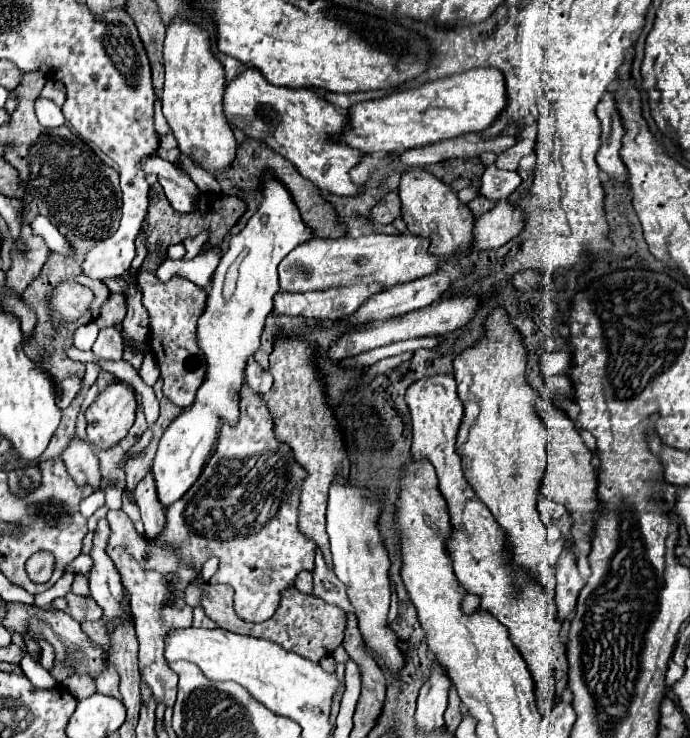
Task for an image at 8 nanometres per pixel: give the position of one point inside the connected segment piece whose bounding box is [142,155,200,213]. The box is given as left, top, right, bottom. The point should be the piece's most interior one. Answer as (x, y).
(183, 195)

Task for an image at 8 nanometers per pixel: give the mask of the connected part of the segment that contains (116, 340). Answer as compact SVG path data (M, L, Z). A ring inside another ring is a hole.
M116 327L100 329L92 351L102 359L112 359L112 361L122 359L122 337L120 337L118 329Z

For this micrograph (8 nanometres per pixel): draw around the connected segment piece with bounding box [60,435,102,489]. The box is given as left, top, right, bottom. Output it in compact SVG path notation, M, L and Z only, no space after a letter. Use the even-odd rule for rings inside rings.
M78 435L70 439L70 443L60 453L68 473L78 481L80 485L94 485L94 489L100 487L100 469L98 469L98 457L92 451L90 443L82 441Z

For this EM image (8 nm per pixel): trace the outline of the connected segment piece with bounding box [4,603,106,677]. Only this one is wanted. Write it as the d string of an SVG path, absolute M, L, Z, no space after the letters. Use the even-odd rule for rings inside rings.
M6 603L6 611L8 611L4 621L6 629L18 633L24 633L24 629L28 629L34 639L48 639L56 649L56 661L66 661L68 665L74 665L76 673L80 675L88 673L92 677L98 677L100 671L106 667L106 663L102 661L102 649L98 649L98 645L90 645L90 641L86 641L86 635L80 629L80 623L74 621L64 611L52 613L48 609L38 609L36 605L24 603ZM26 623L30 623L30 627L26 627Z

